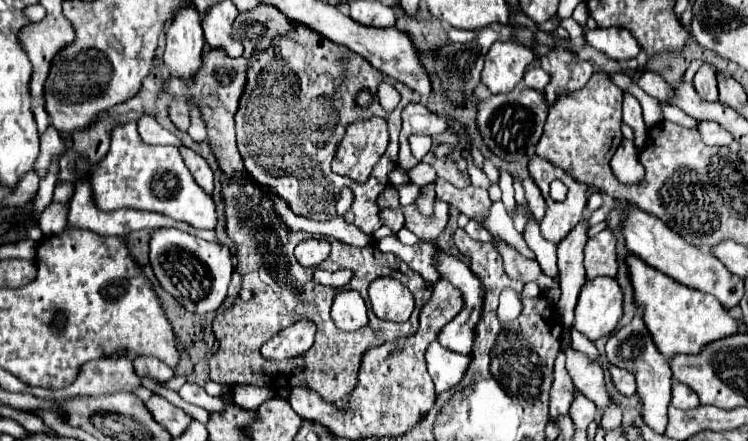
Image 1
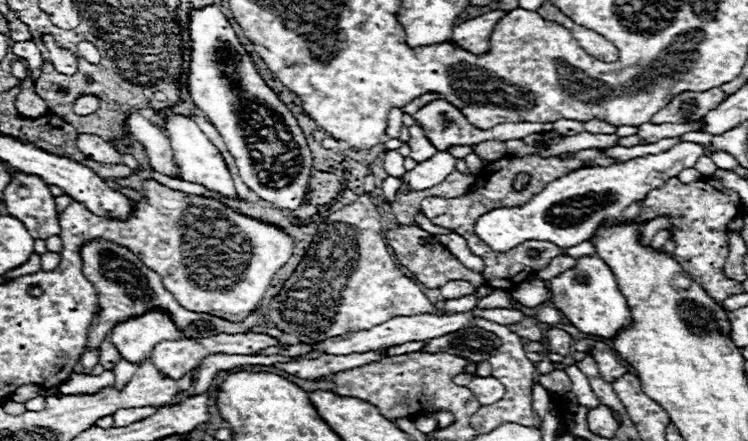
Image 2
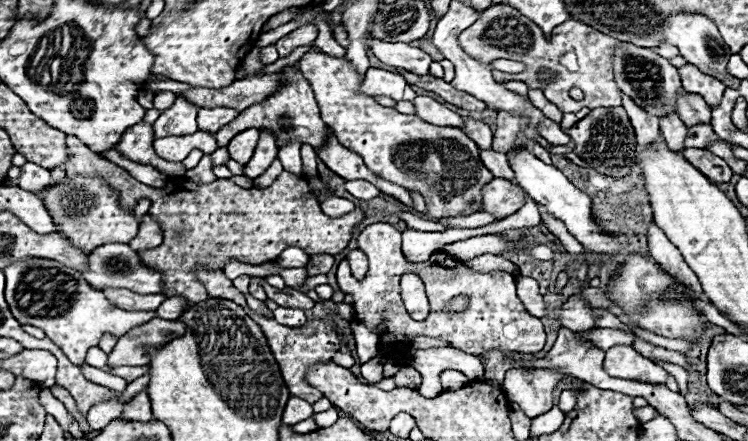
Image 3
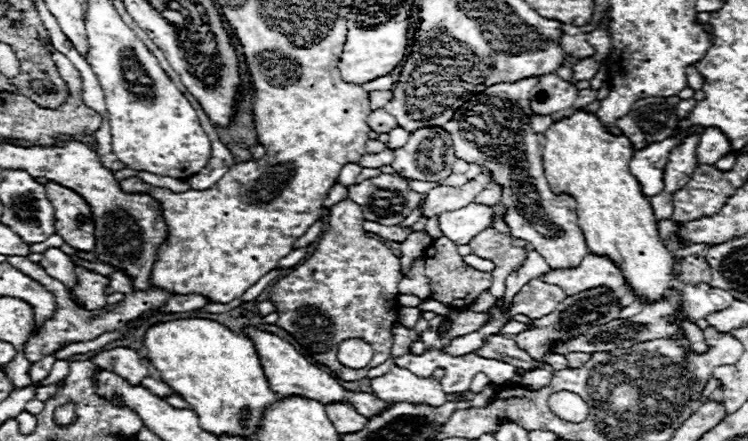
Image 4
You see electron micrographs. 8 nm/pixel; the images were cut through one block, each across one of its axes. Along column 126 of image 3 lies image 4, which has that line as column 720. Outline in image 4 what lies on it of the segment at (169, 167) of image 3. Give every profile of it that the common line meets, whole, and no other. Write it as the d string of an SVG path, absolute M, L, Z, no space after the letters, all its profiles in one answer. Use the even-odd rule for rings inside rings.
M706 128L700 134L700 144L696 148L696 158L700 164L716 164L716 160L728 152L732 152L732 146L720 128Z

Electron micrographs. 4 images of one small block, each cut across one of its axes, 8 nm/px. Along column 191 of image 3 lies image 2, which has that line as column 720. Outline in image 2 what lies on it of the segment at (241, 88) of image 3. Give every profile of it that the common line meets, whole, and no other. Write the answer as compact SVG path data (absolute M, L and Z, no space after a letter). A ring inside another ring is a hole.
M712 88L710 92L682 92L670 104L666 104L662 112L656 112L650 122L684 124L690 120L700 120L706 116L706 112L714 110L726 96L728 94L724 94L720 88Z

